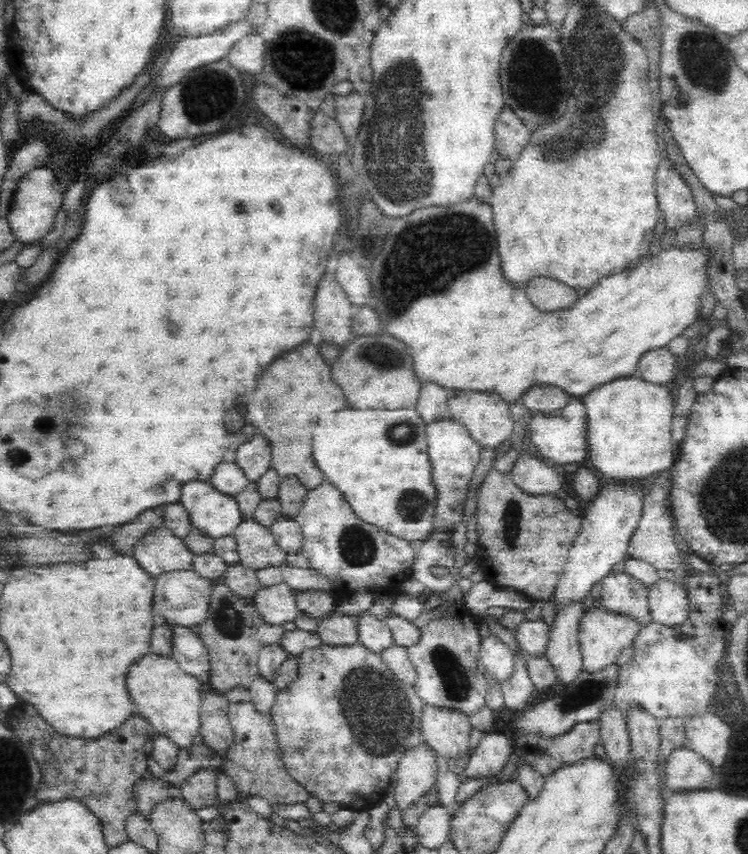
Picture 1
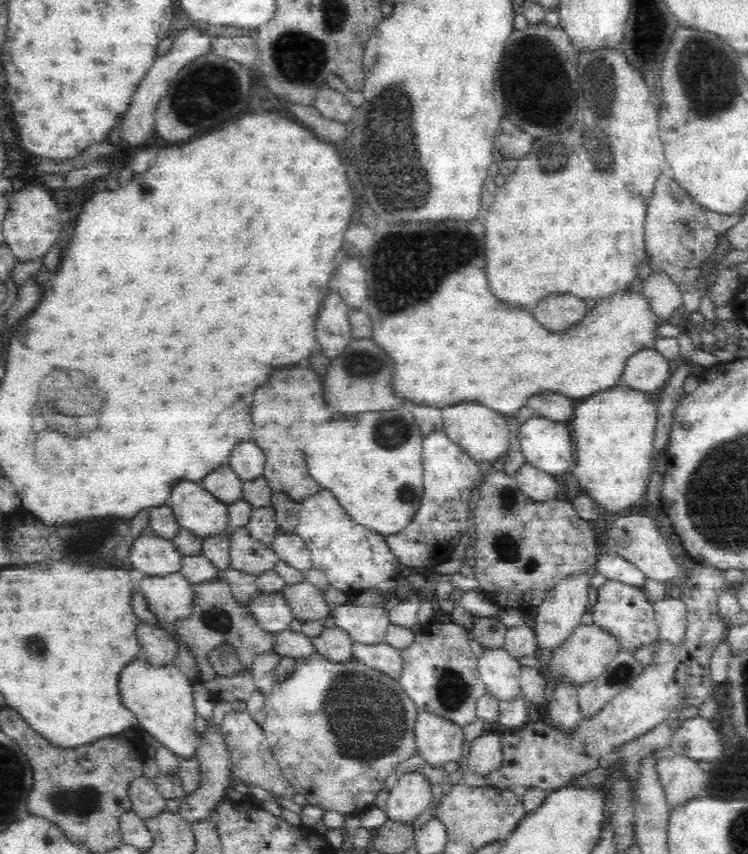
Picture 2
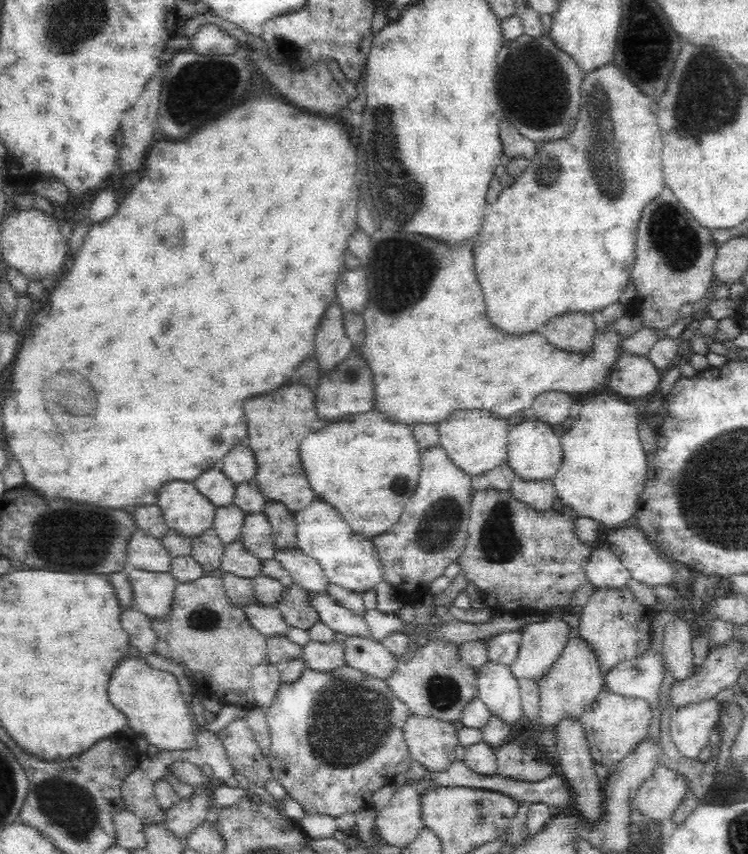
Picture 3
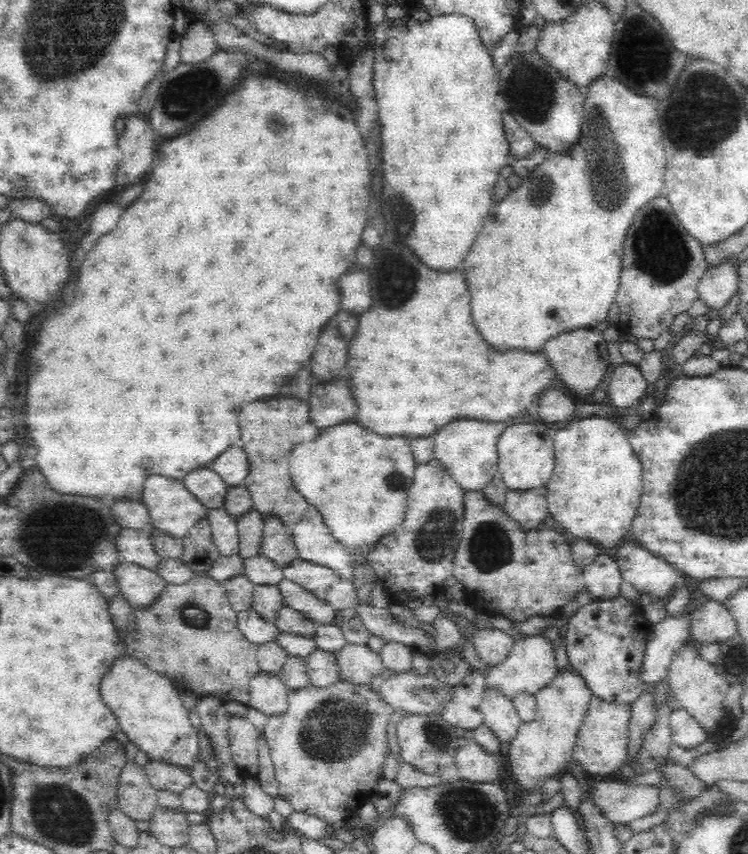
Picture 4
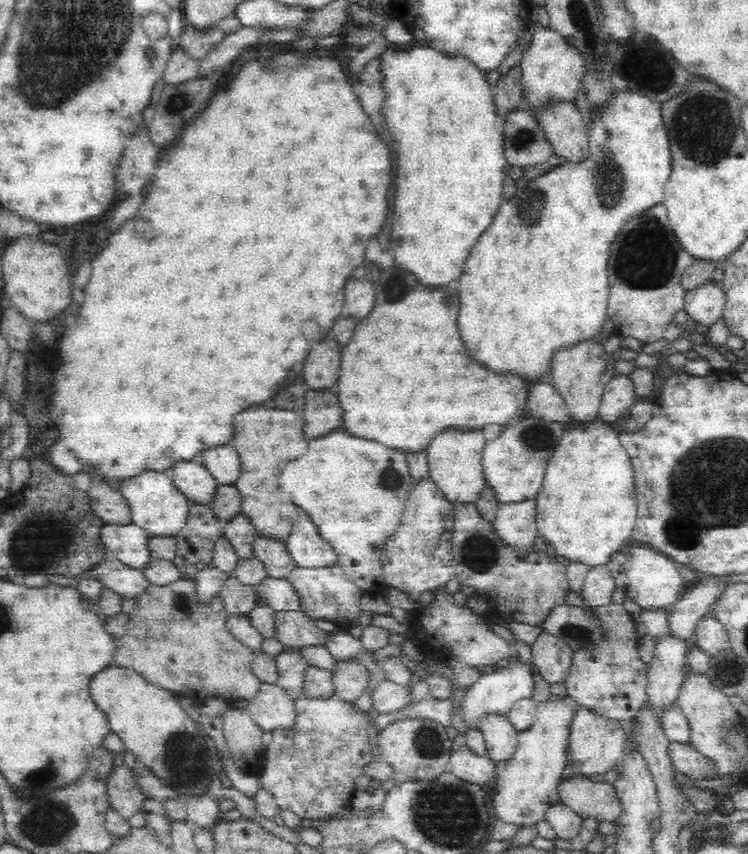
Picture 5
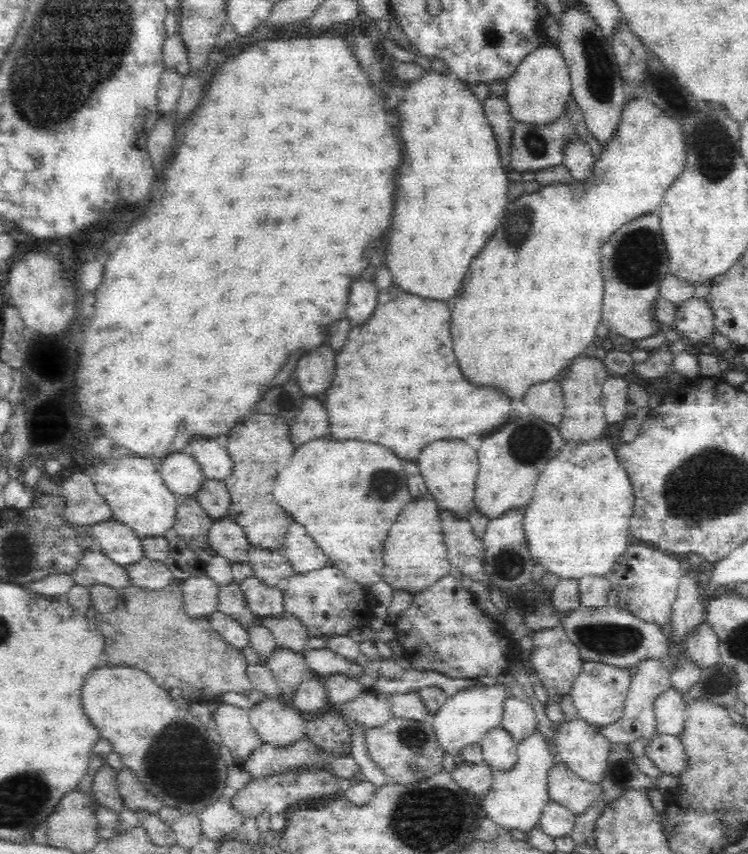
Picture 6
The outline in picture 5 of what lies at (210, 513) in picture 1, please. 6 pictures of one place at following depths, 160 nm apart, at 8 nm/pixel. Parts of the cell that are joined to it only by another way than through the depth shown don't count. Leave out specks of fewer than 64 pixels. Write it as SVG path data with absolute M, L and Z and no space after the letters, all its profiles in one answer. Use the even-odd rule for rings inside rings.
M146 470L140 472L138 475L110 476L108 484L122 496L124 503L126 503L126 513L129 517L129 523L142 528L149 537L173 537L185 524L187 516L186 508L190 501L174 487L171 476L167 471Z

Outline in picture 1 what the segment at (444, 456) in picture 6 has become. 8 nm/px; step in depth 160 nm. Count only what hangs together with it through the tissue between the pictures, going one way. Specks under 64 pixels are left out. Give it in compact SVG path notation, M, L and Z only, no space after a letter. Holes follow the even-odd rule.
M462 391L447 399L447 409L449 418L462 425L480 448L496 448L502 442L506 442L513 432L514 421L510 416L509 406L494 393Z

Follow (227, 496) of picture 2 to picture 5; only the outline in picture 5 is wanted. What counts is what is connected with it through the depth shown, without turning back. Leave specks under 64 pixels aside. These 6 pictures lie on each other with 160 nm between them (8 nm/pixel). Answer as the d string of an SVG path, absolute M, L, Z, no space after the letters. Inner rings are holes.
M195 458L180 460L168 471L174 487L190 502L208 503L217 483Z

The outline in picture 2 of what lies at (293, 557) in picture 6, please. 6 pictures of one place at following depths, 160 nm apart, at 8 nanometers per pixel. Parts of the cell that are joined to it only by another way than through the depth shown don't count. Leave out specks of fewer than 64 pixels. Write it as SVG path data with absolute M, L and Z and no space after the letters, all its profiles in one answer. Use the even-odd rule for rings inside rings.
M320 489L300 504L300 519L295 534L308 547L314 568L322 571L340 591L353 594L375 588L399 573L394 555L388 551L383 536L352 522L326 490Z

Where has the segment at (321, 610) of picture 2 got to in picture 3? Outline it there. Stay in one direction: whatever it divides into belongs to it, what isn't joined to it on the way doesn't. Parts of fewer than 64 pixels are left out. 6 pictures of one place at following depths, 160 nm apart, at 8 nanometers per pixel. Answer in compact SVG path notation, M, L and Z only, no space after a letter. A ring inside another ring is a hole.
M292 584L282 592L282 598L276 609L282 615L287 627L307 631L319 621L316 612L307 606L303 590Z

